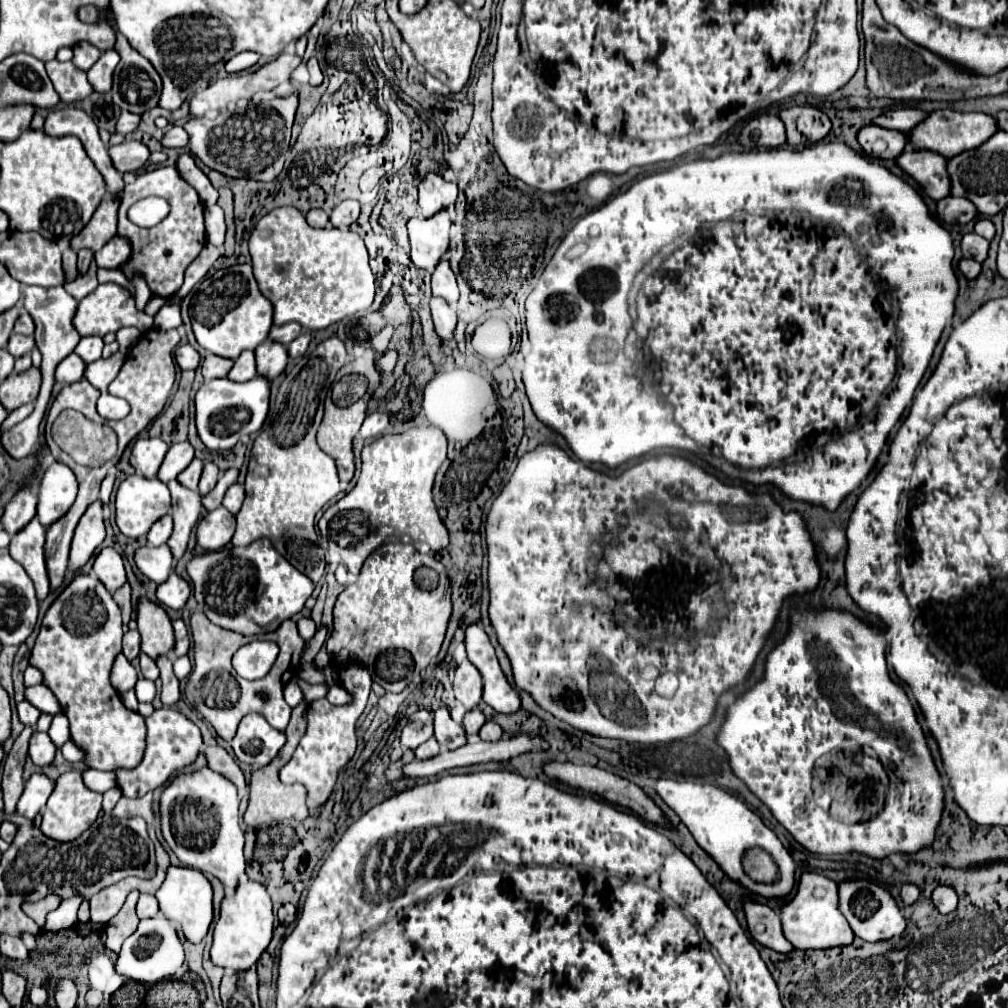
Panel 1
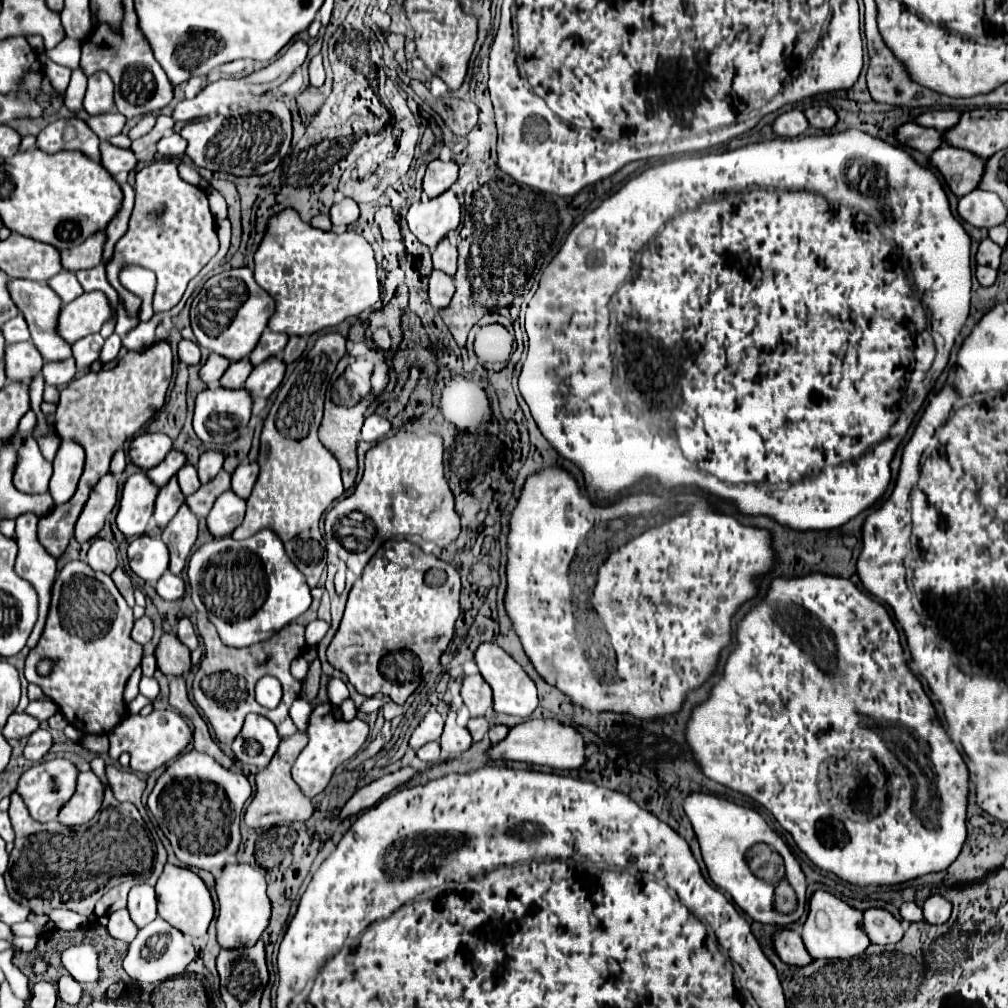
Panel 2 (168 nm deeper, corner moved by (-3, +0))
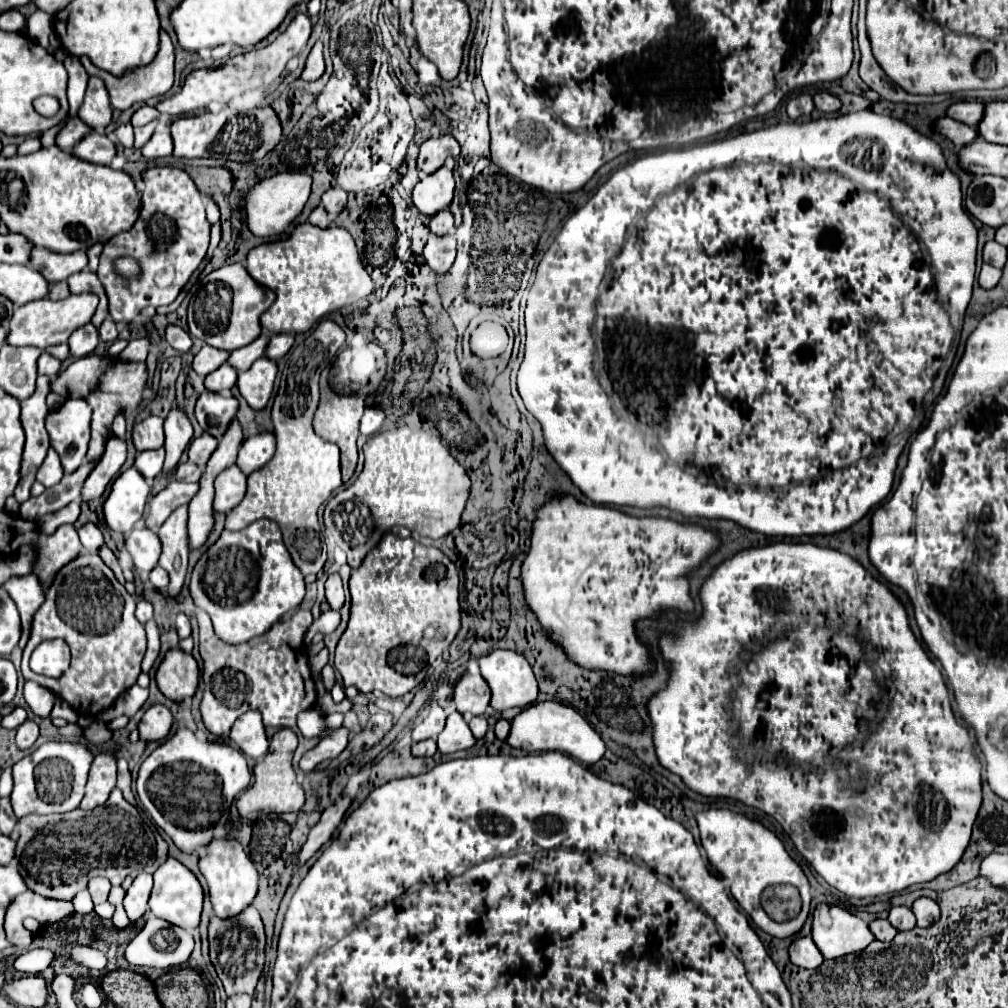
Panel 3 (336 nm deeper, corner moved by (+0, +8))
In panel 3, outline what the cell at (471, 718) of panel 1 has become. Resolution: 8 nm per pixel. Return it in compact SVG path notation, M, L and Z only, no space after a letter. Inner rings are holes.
M476 716L476 718L472 718L468 726L470 726L474 738L482 738L482 736L486 734L486 730L488 730L488 722L486 722L484 716Z

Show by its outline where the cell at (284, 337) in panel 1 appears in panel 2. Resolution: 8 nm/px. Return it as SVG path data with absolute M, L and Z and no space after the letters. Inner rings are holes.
M265 330L259 344L255 346L255 350L249 354L253 366L257 366L259 362L263 362L265 358L269 356L279 356L287 344L289 336L287 334L277 334L277 332L271 332L271 330Z

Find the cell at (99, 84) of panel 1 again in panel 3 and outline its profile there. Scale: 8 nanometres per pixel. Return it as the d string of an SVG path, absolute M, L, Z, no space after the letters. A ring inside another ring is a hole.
M90 78L84 102L78 110L78 118L90 130L104 130L112 120L112 106L108 98L108 90L100 78Z

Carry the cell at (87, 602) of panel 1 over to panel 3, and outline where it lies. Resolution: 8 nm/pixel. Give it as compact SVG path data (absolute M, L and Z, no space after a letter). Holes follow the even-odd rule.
M80 554L66 564L46 592L46 600L34 616L32 634L22 656L22 676L60 694L78 714L96 718L122 692L136 684L146 652L146 630L134 616L136 600L116 580L114 572L98 554ZM62 638L72 648L72 664L60 678L48 678L32 672L28 660L32 650L48 640Z

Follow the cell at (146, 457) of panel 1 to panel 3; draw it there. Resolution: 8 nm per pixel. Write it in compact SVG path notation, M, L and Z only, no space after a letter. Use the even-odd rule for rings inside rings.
M148 416L146 420L138 422L132 430L132 440L138 452L154 450L164 446L164 420L160 416Z

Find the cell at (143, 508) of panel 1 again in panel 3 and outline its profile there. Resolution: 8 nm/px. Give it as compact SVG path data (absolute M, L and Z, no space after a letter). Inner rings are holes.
M136 468L124 470L112 484L112 490L104 502L104 522L110 530L128 534L134 524L144 516L144 506L150 494L150 486Z

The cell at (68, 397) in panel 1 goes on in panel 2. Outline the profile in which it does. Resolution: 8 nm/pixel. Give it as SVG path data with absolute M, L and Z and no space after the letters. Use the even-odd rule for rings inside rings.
M157 342L143 352L127 352L113 368L87 372L85 376L73 380L65 390L61 390L61 400L55 410L55 430L63 434L75 434L73 440L85 448L85 468L83 478L75 496L47 512L39 518L39 542L53 556L63 556L75 530L75 522L99 478L109 472L109 462L113 454L123 446L127 438L139 432L165 404L167 388L173 380L173 354L169 342Z

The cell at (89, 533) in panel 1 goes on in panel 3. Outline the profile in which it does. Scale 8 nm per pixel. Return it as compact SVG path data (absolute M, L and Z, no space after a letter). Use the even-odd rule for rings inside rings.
M112 436L106 444L106 452L102 460L96 464L96 468L90 472L90 476L84 482L82 488L82 500L96 500L102 496L114 474L122 468L126 460L126 440Z

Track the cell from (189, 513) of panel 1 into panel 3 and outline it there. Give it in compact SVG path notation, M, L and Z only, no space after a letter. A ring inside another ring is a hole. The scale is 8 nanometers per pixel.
M188 505L176 508L170 518L160 526L158 538L162 542L160 566L170 574L168 596L176 598L184 586L188 574Z

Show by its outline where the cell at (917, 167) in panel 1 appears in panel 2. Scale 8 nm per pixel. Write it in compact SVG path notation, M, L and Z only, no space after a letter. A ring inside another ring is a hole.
M941 146L935 150L929 156L929 164L941 172L949 190L957 198L975 190L983 174L983 158L951 146Z

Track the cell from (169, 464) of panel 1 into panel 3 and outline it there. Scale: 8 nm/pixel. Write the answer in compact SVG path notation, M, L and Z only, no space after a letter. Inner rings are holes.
M164 448L158 450L144 450L136 454L134 468L146 478L146 482L152 484L152 480L162 472L164 466Z

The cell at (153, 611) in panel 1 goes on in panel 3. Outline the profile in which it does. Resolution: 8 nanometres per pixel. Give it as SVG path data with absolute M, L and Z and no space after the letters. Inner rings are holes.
M170 650L156 670L158 690L172 702L192 698L198 690L200 668L192 654L182 650Z

